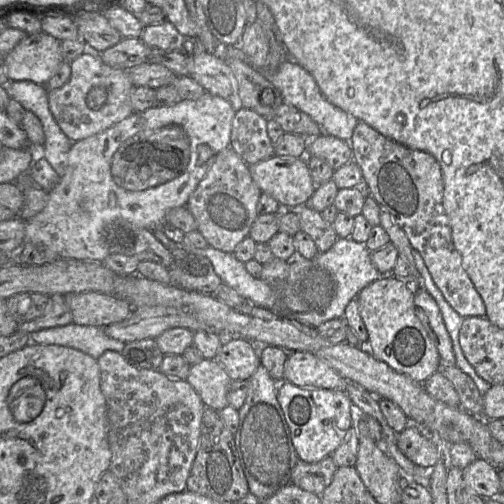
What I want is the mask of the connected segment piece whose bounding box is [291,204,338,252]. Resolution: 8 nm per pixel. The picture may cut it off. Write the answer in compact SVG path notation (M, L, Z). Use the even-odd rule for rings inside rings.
M309 204L298 205L291 210L297 214L301 230L314 240L319 252L328 251L337 241L338 235L333 228L333 223L325 221L321 213Z

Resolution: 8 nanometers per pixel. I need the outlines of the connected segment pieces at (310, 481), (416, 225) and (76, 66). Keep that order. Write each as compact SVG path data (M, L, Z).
M331 455L317 463L298 460L291 472L291 483L316 495L321 495L337 470Z
M358 121L350 139L352 160L361 169L361 187L405 232L411 246L423 258L428 271L449 305L462 317L485 316L482 297L462 266L443 206L444 180L440 164L430 153L412 149Z
M90 51L77 57L71 62L70 79L62 87L48 91L50 111L61 130L72 142L104 131L134 113L130 101L130 93L134 85L127 75L127 71L108 66L100 58L100 53Z

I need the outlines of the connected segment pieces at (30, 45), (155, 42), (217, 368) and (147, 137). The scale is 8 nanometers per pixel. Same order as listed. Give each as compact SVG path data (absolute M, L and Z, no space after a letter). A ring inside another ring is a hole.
M43 31L26 36L4 57L8 79L12 81L28 80L46 86L64 61L60 51L60 42Z
M169 21L145 26L139 37L147 46L194 56L206 52L198 37L181 34Z
M203 359L190 367L186 381L196 390L204 405L220 411L229 405L228 391L232 379L216 359Z
M179 125L136 133L125 140L112 157L114 182L129 191L142 191L164 184L185 172L190 161L190 139Z

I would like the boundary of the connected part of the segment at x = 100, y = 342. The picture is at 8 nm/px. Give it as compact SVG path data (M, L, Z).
M70 323L42 329L30 334L31 342L36 344L54 344L80 350L95 359L106 351L121 353L126 343L109 337L104 327Z

